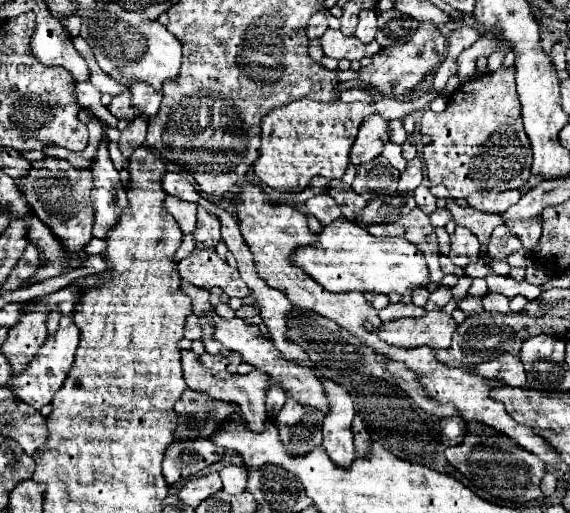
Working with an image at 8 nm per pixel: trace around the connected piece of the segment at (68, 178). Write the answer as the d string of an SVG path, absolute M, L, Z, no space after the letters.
M46 157L42 161L32 161L26 177L18 181L24 199L38 219L50 227L54 237L62 243L68 257L74 257L92 239L94 209L90 201L92 191L92 171L88 167L74 167L64 159Z

